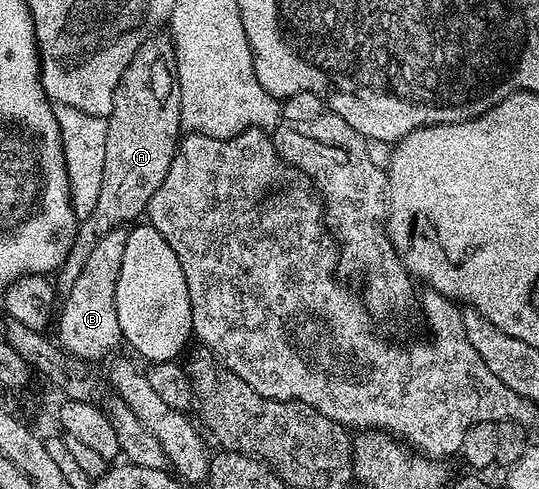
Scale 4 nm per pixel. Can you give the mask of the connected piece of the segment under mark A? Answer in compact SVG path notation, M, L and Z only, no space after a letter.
M170 35L148 36L147 41L137 50L137 54L133 54L133 62L129 62L125 74L121 74L121 82L113 98L113 110L105 119L107 137L105 138L105 166L101 178L101 194L90 216L78 225L71 253L57 270L57 277L59 276L57 288L63 294L73 290L73 282L77 282L81 270L85 270L85 262L89 262L89 254L93 254L93 246L101 237L109 234L109 230L138 221L146 213L153 194L157 194L157 186L161 186L161 182L165 182L165 174L169 174L169 166L173 162L181 139L180 124L182 122L181 86L178 84L175 48Z

